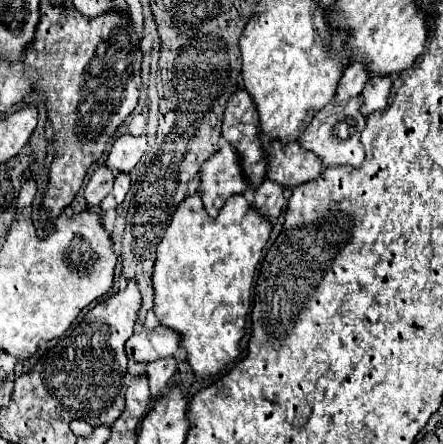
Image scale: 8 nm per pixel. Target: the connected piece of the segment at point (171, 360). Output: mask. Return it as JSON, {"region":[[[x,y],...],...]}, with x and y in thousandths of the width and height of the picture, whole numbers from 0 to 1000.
{"region":[[[363,804],[354,813],[336,818],[332,831],[332,849],[336,849],[336,867],[341,867],[341,890],[350,894],[368,872],[381,867],[381,858],[391,854],[400,836],[400,813],[395,804]]]}

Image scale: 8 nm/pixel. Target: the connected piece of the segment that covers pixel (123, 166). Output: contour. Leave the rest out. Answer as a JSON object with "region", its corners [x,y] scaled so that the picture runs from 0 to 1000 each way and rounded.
{"region":[[[278,300],[255,318],[237,367],[242,376],[251,376],[255,390],[291,390],[314,367],[327,340],[332,340],[327,309],[300,309],[291,300]]]}

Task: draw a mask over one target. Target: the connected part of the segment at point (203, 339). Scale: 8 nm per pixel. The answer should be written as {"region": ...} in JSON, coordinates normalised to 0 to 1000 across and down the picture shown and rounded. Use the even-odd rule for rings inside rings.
{"region":[[[449,430],[418,444],[381,502],[372,534],[354,556],[345,651],[350,651],[350,709],[363,732],[409,750],[409,782],[422,791],[422,813],[449,854],[503,836],[544,800],[544,764],[553,755],[558,709],[567,700],[567,646],[580,597],[594,579],[594,556],[612,529],[616,502],[589,484],[549,439],[526,439],[508,453],[490,489],[472,489]]]}

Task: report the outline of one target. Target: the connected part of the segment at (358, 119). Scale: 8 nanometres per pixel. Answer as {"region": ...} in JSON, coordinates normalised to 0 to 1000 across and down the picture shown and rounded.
{"region":[[[815,214],[792,218],[779,232],[765,227],[747,227],[743,236],[734,236],[698,277],[698,286],[684,295],[684,304],[675,309],[675,322],[716,345],[729,358],[729,372],[792,372],[792,376],[815,376],[819,358],[824,358],[824,340],[810,322],[810,304],[824,291],[824,259],[815,255],[819,241],[819,223]]]}

